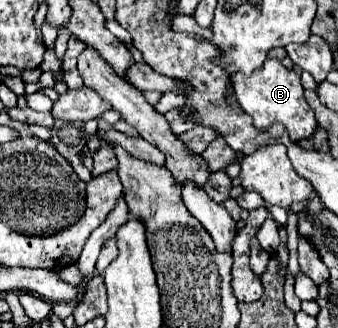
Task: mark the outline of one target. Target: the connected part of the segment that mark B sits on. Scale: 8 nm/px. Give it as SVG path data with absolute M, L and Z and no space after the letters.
M266 59L266 63L260 69L256 69L252 75L236 71L234 75L230 75L230 83L234 87L236 101L252 117L256 129L268 129L274 121L278 121L288 129L292 141L300 141L314 133L316 119L314 111L310 111L304 99L300 75L294 73L292 69L286 69L278 59Z

